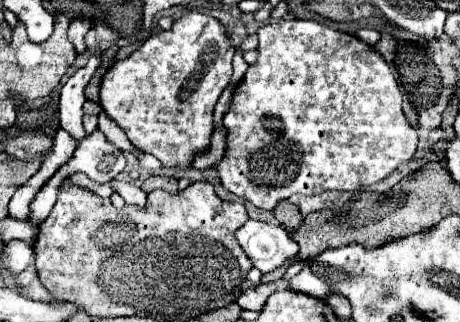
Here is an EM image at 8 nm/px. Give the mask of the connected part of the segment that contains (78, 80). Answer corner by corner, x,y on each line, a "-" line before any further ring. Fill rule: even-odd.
103,42
99,44
99,48
91,54
89,62
79,68
69,80
67,84
63,86
61,90
61,100
59,100
59,118
61,118
61,128
65,128
77,142
85,136
85,130
83,130
83,122
81,122
81,116
83,116
83,104
85,104
85,86
87,82
91,80
93,72
97,70
99,66
99,58
101,54
111,48
113,42

